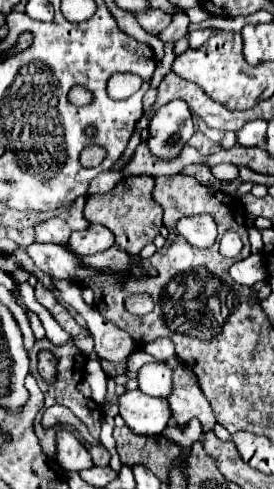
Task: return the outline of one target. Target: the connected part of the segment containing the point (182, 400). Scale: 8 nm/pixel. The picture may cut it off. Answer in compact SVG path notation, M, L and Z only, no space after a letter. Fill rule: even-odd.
M183 366L175 368L173 372L173 392L169 394L169 408L173 410L173 420L181 426L191 418L199 418L205 432L215 426L215 416L207 398L203 398L203 392L199 390L195 374L191 374Z

